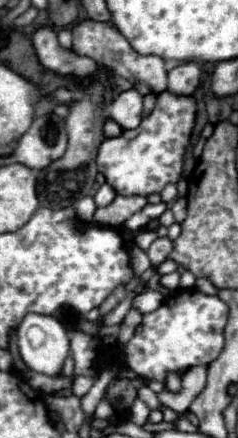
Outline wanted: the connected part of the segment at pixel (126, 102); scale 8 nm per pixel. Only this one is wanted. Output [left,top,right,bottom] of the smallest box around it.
[109,89,143,129]

